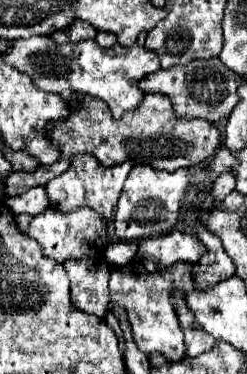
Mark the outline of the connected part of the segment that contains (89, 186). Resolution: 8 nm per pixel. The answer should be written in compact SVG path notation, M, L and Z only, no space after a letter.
M87 154L73 156L69 170L45 184L45 192L49 196L49 208L59 210L59 212L71 212L71 210L79 210L79 208L89 206L97 214L101 214L101 218L105 222L109 222L113 218L113 210L115 210L117 198L121 194L123 182L133 166L133 161L126 160L115 168L105 168L95 158L89 158Z

